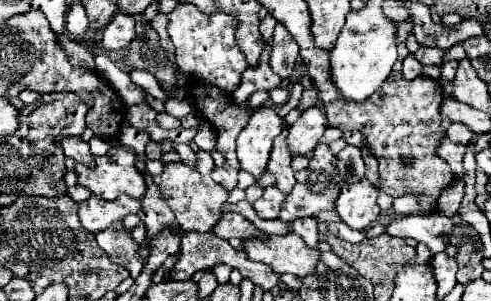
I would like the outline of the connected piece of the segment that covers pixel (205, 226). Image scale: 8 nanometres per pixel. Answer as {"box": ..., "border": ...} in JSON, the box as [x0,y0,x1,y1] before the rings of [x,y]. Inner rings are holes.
{"box":[160,163,228,233],"border":[[[166,163],[162,171],[162,183],[160,183],[160,193],[166,205],[174,211],[174,217],[180,225],[180,229],[186,231],[196,231],[196,233],[208,233],[214,227],[214,221],[222,217],[222,203],[228,199],[226,189],[212,181],[210,175],[200,175],[196,169],[184,165],[184,163]]]}

